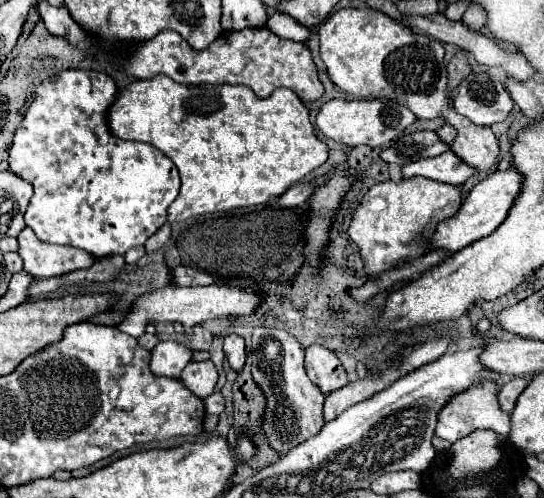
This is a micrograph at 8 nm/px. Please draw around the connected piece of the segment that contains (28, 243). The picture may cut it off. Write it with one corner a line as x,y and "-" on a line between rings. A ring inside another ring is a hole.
29,227
19,233
17,241
17,253
23,259
23,269
33,277
59,277
77,269
87,269
95,261
95,257
83,249
39,241

